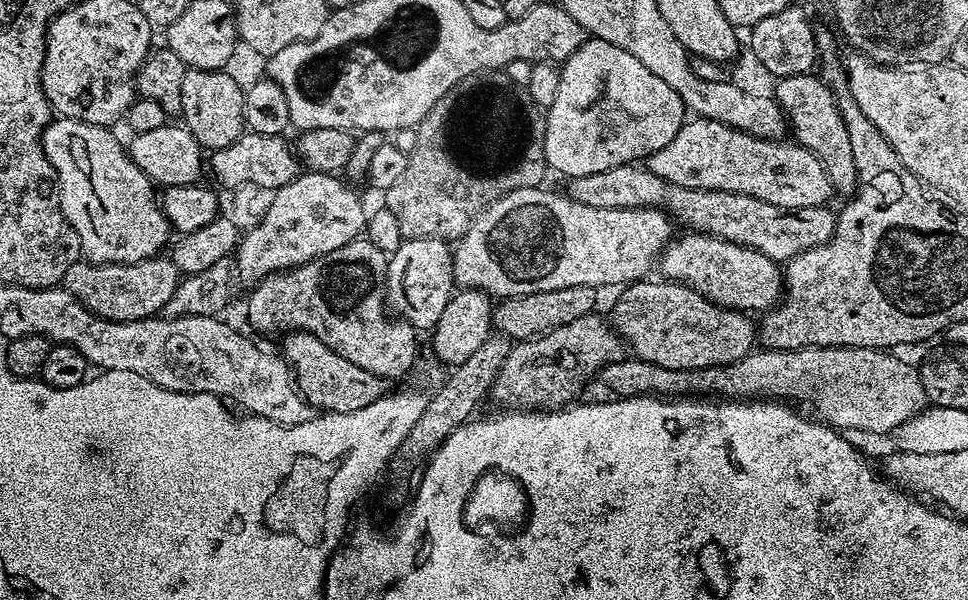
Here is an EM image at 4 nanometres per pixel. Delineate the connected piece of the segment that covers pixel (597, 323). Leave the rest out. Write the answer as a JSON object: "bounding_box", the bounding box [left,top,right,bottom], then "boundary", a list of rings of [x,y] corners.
{"bounding_box":[491,314,626,410],"boundary":[[[599,314],[583,316],[574,322],[566,322],[566,326],[558,326],[558,330],[550,330],[545,336],[534,340],[522,340],[513,343],[510,354],[506,354],[506,362],[502,362],[502,370],[498,370],[498,378],[492,384],[491,399],[497,400],[504,410],[555,410],[566,408],[577,399],[576,396],[588,384],[588,379],[595,377],[601,368],[625,359],[626,345],[616,335],[615,328],[607,319]]]}

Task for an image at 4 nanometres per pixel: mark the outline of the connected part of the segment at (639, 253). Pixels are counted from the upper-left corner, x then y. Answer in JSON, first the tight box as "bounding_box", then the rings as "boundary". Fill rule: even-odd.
{"bounding_box":[452,187,673,298],"boundary":[[[547,187],[519,188],[513,192],[506,193],[498,198],[488,208],[472,219],[472,225],[466,230],[466,234],[460,237],[452,253],[452,279],[461,289],[486,292],[492,298],[507,298],[510,296],[525,296],[526,294],[542,294],[550,290],[566,290],[570,286],[586,286],[603,290],[607,284],[620,284],[627,286],[643,281],[653,271],[654,265],[659,261],[660,254],[667,244],[673,239],[673,221],[667,212],[659,208],[599,208],[598,206],[582,206],[582,202],[574,202],[567,194],[560,196],[556,192],[547,192]]]}

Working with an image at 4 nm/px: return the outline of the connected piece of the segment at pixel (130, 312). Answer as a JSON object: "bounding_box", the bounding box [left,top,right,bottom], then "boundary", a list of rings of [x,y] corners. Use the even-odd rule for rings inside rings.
{"bounding_box":[62,254,182,322],"boundary":[[[161,254],[133,264],[90,264],[81,258],[66,270],[62,284],[95,316],[114,322],[134,322],[159,317],[181,279],[182,273],[176,269],[176,263]]]}

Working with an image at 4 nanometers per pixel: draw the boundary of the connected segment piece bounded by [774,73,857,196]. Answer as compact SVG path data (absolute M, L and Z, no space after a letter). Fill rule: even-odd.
M813 73L781 77L775 84L774 97L784 111L791 133L795 134L795 141L822 162L837 195L853 194L857 184L857 170L854 167L849 131L846 130L835 93L819 75Z

